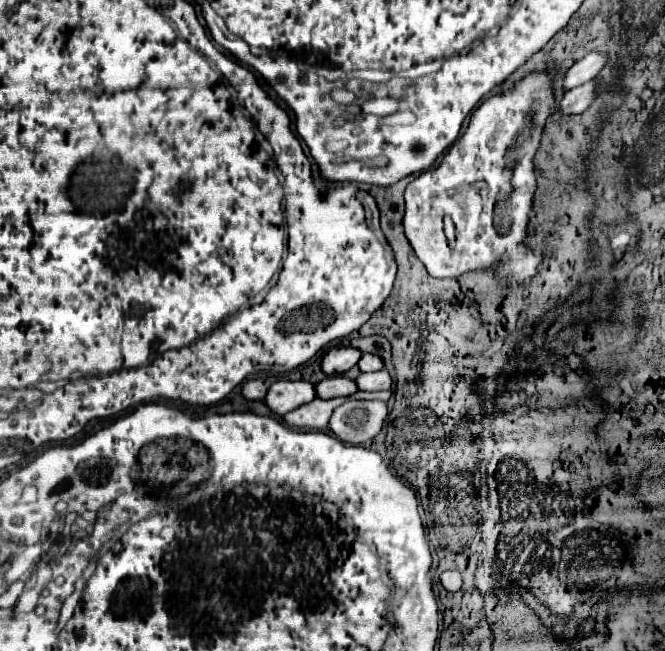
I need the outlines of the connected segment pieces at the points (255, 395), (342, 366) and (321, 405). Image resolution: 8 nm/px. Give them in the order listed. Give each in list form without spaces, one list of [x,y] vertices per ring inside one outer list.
[[[251,379],[243,385],[243,397],[249,401],[257,401],[257,399],[265,399],[267,395],[267,387],[261,379]]]
[[[333,347],[331,351],[327,351],[327,355],[323,357],[323,371],[331,377],[331,375],[343,375],[345,371],[349,371],[353,365],[357,365],[357,361],[361,359],[361,351],[353,349],[353,347]]]
[[[337,397],[337,399],[313,399],[307,405],[301,405],[293,411],[289,411],[285,415],[285,421],[289,427],[305,427],[305,429],[327,429],[329,419],[333,415],[333,411],[345,403],[345,399]]]

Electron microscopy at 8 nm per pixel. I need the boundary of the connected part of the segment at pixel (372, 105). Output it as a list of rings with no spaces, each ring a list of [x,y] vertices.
[[[367,100],[361,104],[364,114],[387,116],[398,111],[399,106],[390,106],[390,100]]]

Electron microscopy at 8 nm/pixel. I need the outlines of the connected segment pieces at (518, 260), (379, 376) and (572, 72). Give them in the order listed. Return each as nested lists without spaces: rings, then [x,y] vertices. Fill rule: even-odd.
[[[557,61],[545,63],[541,69],[527,73],[511,89],[489,97],[469,121],[463,137],[447,151],[439,167],[421,173],[415,181],[407,185],[404,192],[405,211],[403,227],[411,247],[415,249],[421,263],[427,267],[431,277],[453,279],[467,271],[491,267],[493,277],[503,285],[523,285],[527,279],[533,279],[539,273],[545,253],[531,249],[525,239],[529,235],[533,193],[537,189],[537,173],[533,165],[535,151],[541,143],[541,135],[547,119],[555,113],[555,87],[551,73],[559,71]],[[449,215],[457,229],[455,251],[447,245],[443,233],[443,217]]]
[[[381,369],[375,373],[361,373],[357,377],[357,385],[361,391],[383,391],[383,389],[391,389],[393,379],[387,369]]]
[[[591,51],[587,53],[579,63],[575,63],[567,73],[565,73],[565,89],[583,85],[591,79],[595,79],[599,75],[599,71],[609,63],[609,55],[607,53],[597,53]]]

